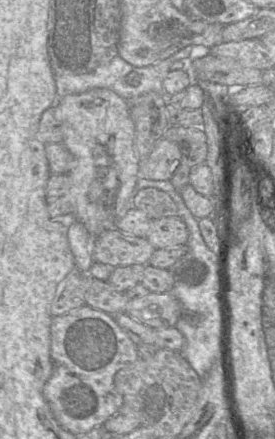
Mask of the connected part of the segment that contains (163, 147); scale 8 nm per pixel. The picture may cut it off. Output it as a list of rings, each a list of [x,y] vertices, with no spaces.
[[[161,137],[144,161],[139,161],[140,176],[155,181],[170,180],[180,165],[179,146]]]

